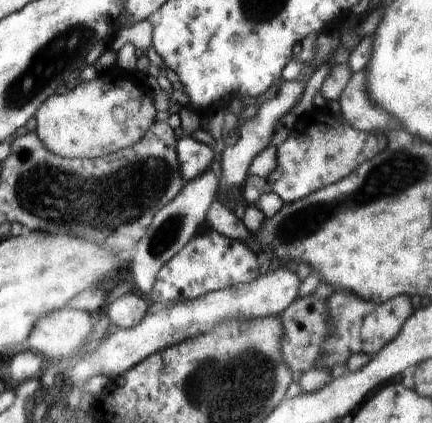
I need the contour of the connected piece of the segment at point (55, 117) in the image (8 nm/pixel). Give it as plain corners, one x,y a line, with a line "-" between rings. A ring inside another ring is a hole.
124,75
114,82
104,82
98,76
90,81
83,80
69,92
55,93
44,100
35,114
37,120
35,132
39,135
43,146
53,154
65,158
91,160
109,156
114,152
137,144
147,134
147,128
151,128
157,113
155,104
153,104
153,94
135,79

